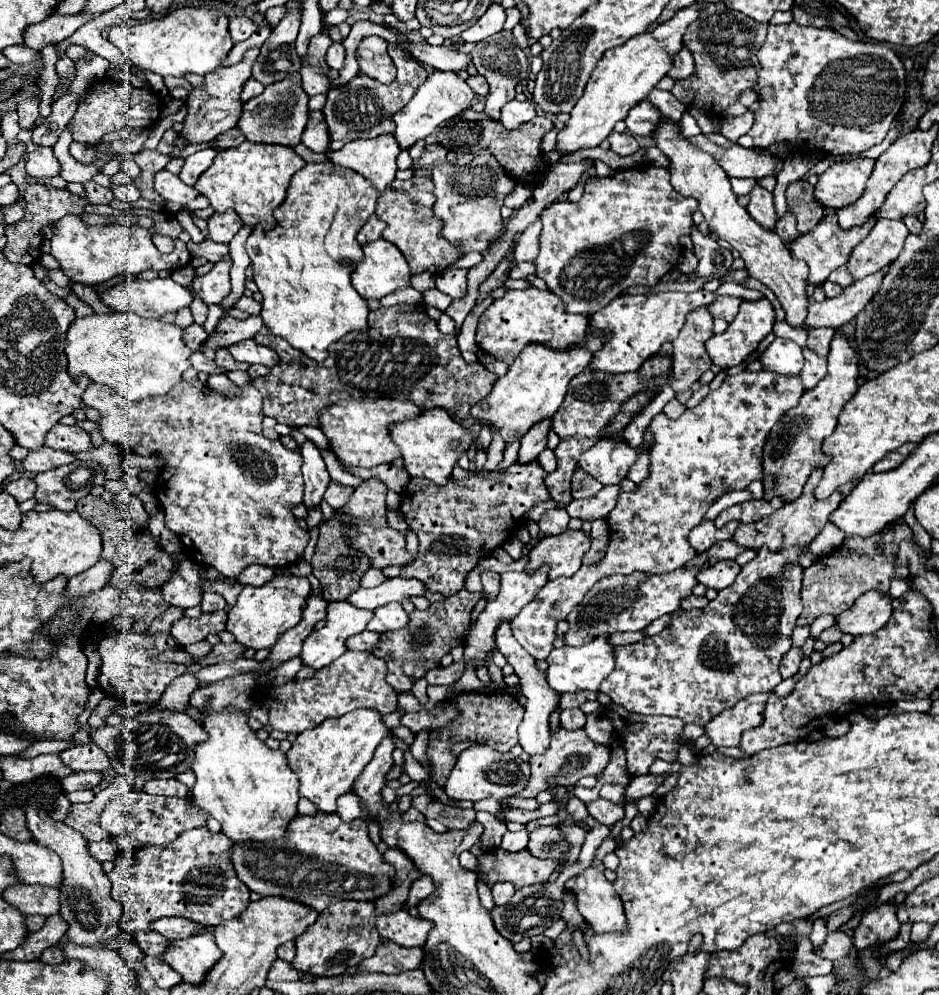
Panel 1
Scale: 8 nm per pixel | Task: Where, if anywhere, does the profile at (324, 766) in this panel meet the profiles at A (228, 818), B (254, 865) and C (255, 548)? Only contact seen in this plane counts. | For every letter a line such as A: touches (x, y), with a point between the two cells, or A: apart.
A: touches (294, 773)
B: touches (326, 812)
C: apart

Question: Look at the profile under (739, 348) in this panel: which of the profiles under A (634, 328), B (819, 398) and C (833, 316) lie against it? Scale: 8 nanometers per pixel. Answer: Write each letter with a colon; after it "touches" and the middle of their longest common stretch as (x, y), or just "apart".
A: touches (754, 299)
B: apart
C: apart

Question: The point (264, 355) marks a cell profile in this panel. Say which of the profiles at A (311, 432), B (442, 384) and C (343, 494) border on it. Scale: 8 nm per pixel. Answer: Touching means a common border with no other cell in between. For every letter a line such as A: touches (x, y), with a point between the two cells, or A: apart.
A: apart
B: touches (271, 348)
C: apart

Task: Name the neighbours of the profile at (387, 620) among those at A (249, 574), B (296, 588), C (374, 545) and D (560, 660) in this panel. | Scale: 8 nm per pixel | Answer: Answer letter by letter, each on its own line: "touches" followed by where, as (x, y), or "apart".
A: apart
B: apart
C: apart
D: apart

